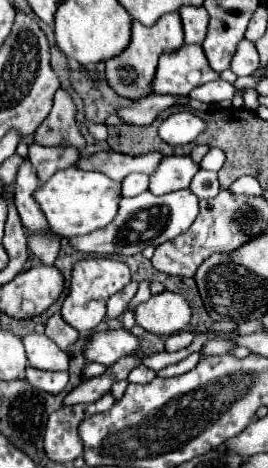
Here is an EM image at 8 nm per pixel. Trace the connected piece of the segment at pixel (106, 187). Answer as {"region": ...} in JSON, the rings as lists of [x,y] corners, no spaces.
{"region":[[[74,166],[58,170],[34,192],[34,200],[40,204],[40,210],[44,212],[50,230],[64,238],[82,236],[96,228],[108,226],[116,216],[120,198],[122,194],[118,182],[108,180],[108,176],[104,176],[102,172],[84,172]]]}

